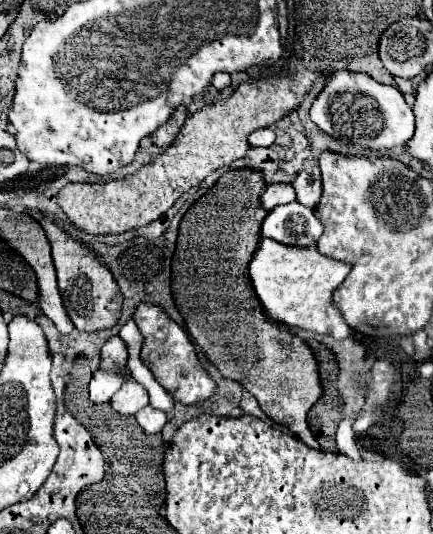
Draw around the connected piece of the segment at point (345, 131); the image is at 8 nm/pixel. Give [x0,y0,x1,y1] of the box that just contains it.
[310,70,414,148]

